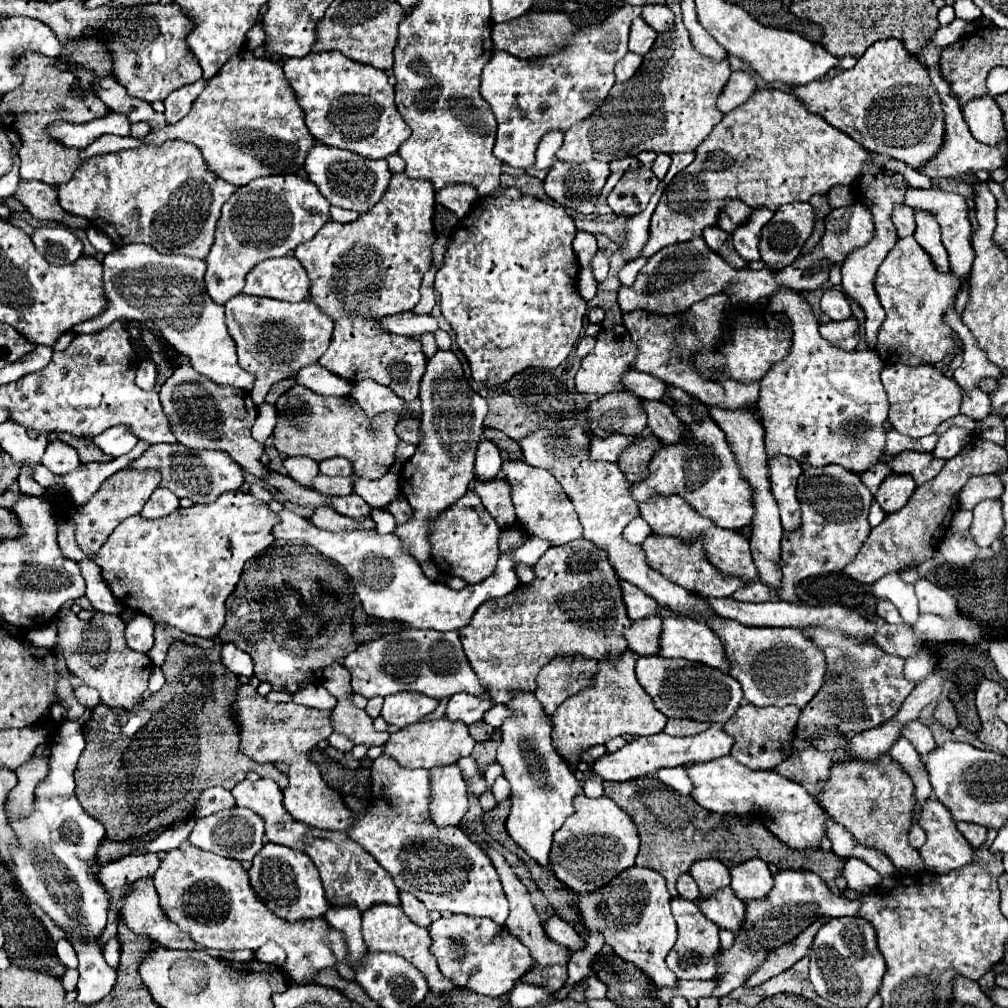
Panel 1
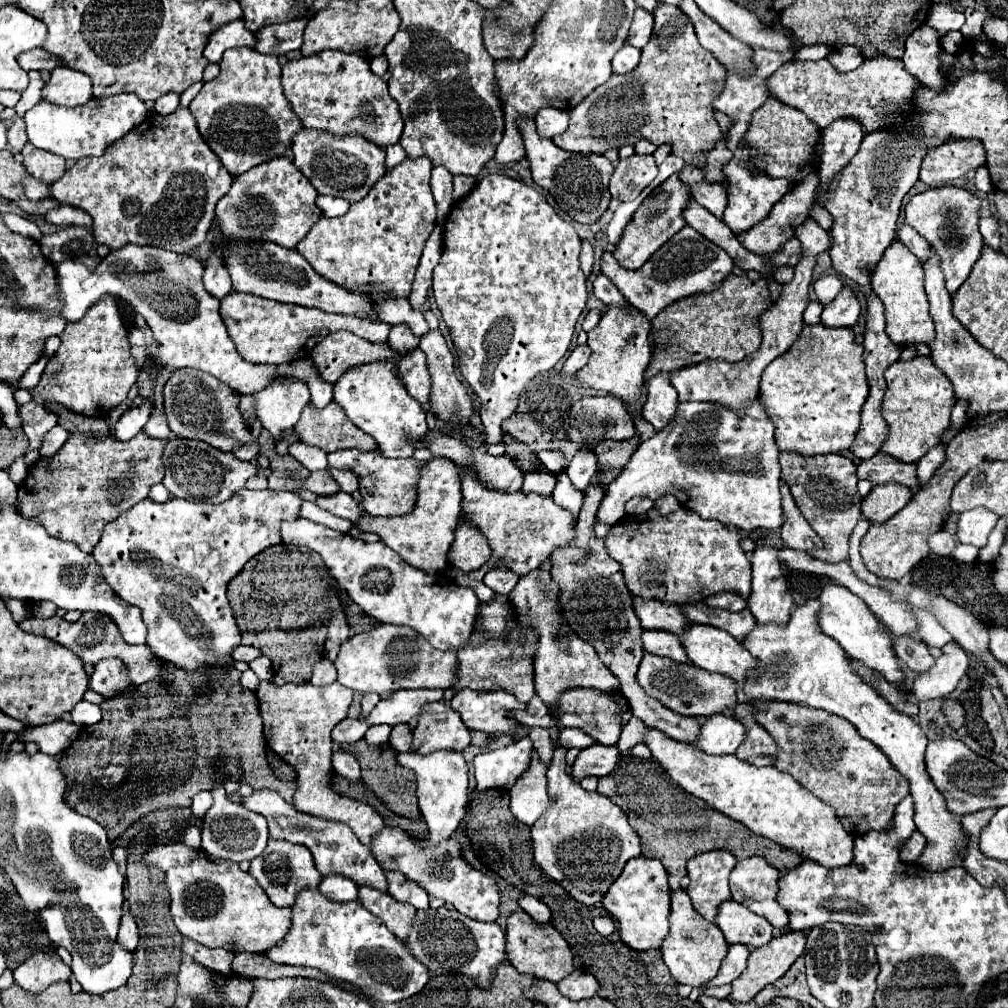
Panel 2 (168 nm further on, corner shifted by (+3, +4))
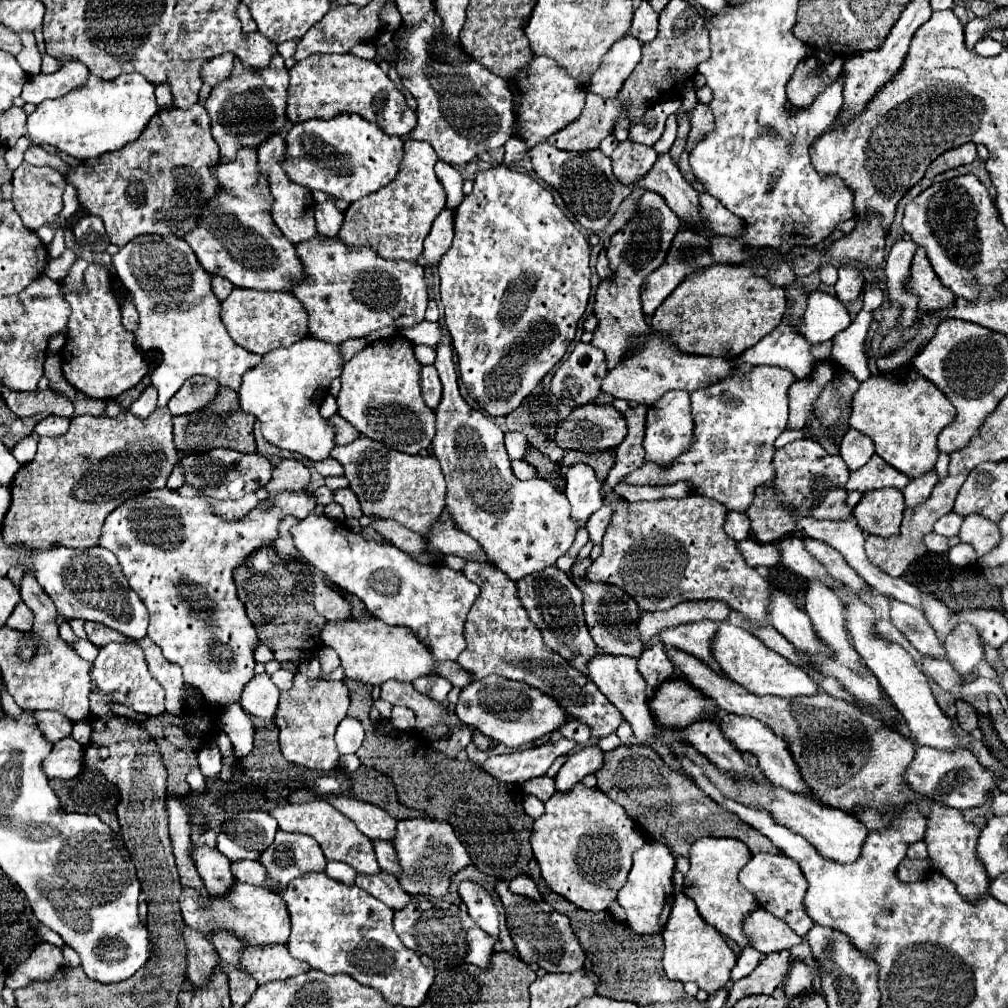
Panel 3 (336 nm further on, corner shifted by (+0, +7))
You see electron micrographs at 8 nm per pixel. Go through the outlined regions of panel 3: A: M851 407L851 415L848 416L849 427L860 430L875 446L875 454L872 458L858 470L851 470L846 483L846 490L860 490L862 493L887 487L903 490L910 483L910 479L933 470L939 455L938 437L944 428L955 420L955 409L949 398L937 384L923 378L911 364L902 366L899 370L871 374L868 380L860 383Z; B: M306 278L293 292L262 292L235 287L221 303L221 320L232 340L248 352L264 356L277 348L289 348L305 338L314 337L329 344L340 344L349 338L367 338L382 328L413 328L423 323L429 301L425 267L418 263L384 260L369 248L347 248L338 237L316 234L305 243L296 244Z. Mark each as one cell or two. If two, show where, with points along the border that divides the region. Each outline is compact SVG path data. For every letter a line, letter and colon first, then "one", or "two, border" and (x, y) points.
A: two, border (875, 454), (877, 453), (887, 463), (911, 478)
B: two, border (290, 293), (301, 302), (307, 313), (309, 336)

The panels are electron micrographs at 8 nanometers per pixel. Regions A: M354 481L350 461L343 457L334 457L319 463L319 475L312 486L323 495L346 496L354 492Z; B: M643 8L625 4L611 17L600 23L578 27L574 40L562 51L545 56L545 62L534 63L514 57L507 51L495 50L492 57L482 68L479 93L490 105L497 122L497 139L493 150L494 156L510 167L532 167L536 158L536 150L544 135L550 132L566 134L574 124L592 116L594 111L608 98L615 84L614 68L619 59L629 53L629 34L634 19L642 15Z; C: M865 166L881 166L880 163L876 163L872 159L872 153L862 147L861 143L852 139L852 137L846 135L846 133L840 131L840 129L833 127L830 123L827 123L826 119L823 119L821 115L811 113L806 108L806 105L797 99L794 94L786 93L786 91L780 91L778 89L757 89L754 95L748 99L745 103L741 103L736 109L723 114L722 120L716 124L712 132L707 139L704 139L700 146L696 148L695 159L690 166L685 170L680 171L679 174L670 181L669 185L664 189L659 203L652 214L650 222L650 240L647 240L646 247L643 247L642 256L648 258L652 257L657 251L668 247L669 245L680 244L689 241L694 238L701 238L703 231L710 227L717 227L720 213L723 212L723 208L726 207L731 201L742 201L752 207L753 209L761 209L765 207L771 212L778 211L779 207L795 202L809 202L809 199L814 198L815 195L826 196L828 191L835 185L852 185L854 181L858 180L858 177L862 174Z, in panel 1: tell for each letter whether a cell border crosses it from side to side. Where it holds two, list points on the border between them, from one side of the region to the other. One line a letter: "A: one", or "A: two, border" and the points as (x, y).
A: two, border (319, 474), (327, 476), (352, 475)
B: one
C: one

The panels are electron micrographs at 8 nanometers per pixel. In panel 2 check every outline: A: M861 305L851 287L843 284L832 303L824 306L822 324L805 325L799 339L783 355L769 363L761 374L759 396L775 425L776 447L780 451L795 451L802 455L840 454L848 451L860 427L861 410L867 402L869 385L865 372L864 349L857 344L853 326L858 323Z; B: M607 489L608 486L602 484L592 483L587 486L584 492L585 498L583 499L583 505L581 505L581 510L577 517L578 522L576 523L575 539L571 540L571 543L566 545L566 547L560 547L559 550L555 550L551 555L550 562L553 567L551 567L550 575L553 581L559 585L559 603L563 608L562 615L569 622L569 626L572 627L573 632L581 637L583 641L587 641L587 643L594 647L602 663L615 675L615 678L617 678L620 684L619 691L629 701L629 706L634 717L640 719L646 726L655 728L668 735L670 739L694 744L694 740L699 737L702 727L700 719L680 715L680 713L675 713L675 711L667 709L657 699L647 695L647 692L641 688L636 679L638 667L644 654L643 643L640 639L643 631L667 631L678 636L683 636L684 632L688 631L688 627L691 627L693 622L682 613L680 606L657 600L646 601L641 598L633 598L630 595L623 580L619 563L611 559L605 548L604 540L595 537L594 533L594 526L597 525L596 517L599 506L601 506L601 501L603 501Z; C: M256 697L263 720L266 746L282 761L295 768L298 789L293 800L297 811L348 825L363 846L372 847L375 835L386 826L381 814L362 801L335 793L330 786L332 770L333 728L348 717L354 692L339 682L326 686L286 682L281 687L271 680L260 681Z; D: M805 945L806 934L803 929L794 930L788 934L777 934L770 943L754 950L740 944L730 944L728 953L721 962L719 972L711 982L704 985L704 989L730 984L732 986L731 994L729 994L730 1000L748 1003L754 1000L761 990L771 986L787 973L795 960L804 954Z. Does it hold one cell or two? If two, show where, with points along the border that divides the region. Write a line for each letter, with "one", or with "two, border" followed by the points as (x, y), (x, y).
A: two, border (821, 324), (836, 326), (851, 327)
B: two, border (634, 598), (632, 600), (633, 609), (644, 630)
C: one
D: two, border (751, 950), (748, 954), (744, 971), (729, 983)

